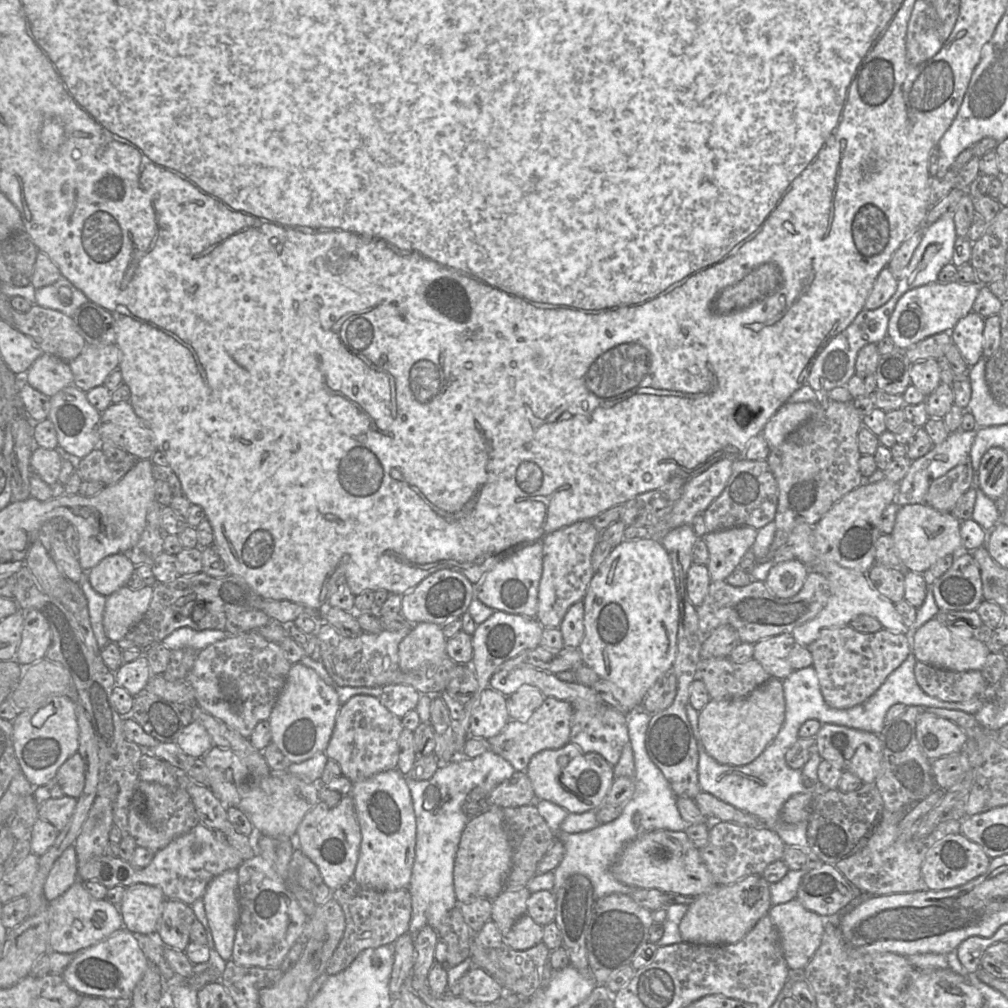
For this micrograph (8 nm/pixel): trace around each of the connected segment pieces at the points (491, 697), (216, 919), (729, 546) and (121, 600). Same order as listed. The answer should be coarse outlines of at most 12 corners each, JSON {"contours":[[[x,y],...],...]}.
{"contours":[[[487,687],[470,718],[470,735],[489,739],[507,725],[507,697]],[[238,870],[202,897],[215,950],[231,960],[239,923]],[[734,527],[707,533],[711,581],[724,581],[751,549],[757,531]],[[153,586],[107,596],[103,627],[118,642],[150,605]]]}

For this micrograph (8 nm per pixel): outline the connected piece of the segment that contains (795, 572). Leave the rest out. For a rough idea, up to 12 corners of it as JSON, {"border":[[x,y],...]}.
{"border":[[794,558],[772,565],[764,583],[775,596],[801,590],[808,568]]}

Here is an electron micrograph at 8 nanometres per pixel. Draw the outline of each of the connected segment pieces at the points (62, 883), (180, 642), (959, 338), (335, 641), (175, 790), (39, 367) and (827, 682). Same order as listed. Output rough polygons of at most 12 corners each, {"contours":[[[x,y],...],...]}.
{"contours":[[[69,846],[53,864],[44,884],[48,902],[78,877],[77,855]],[[181,627],[162,643],[171,651],[185,647],[200,651],[236,634],[225,630],[197,631]],[[969,312],[949,332],[969,365],[983,356],[985,318]],[[327,622],[321,661],[342,687],[383,687],[414,625],[345,637]],[[139,779],[128,833],[154,853],[201,823],[188,792]],[[43,353],[24,382],[51,397],[73,385],[69,362]],[[849,625],[807,649],[835,709],[863,703],[909,654],[905,634]]]}

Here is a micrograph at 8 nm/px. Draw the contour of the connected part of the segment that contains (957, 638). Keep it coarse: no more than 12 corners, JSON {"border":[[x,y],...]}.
{"border":[[935,618],[915,632],[917,661],[958,672],[981,671],[985,643]]}

